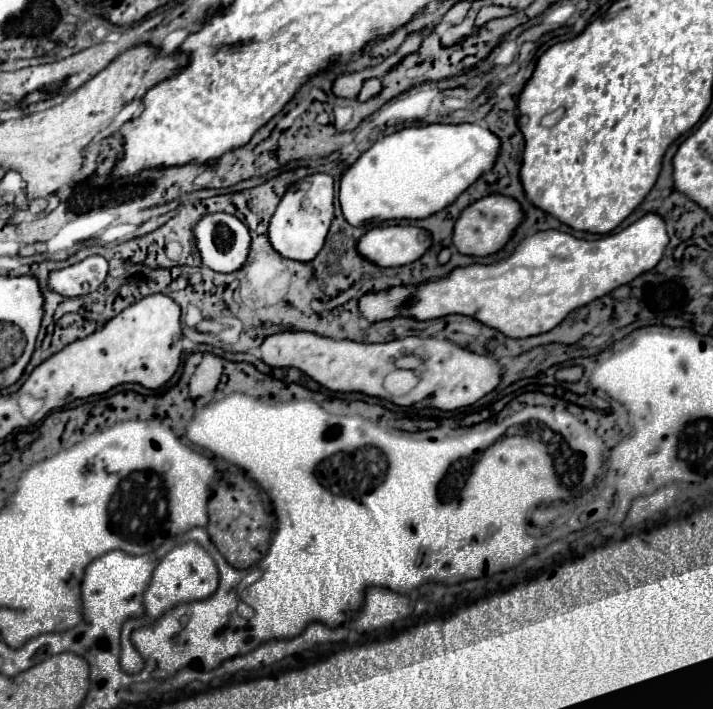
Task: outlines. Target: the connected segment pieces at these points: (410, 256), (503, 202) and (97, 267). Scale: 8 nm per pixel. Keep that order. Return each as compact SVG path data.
M413 225L377 227L359 241L359 255L381 267L401 267L421 259L431 247L431 233Z
M505 195L483 197L473 205L469 205L467 209L463 209L455 225L453 243L463 255L473 255L473 257L493 255L507 245L507 241L513 237L515 229L523 223L523 219L525 219L525 213L519 201L515 201L513 197L505 197Z
M91 255L85 261L49 275L49 285L65 298L89 295L101 287L109 271L109 263L101 255Z

